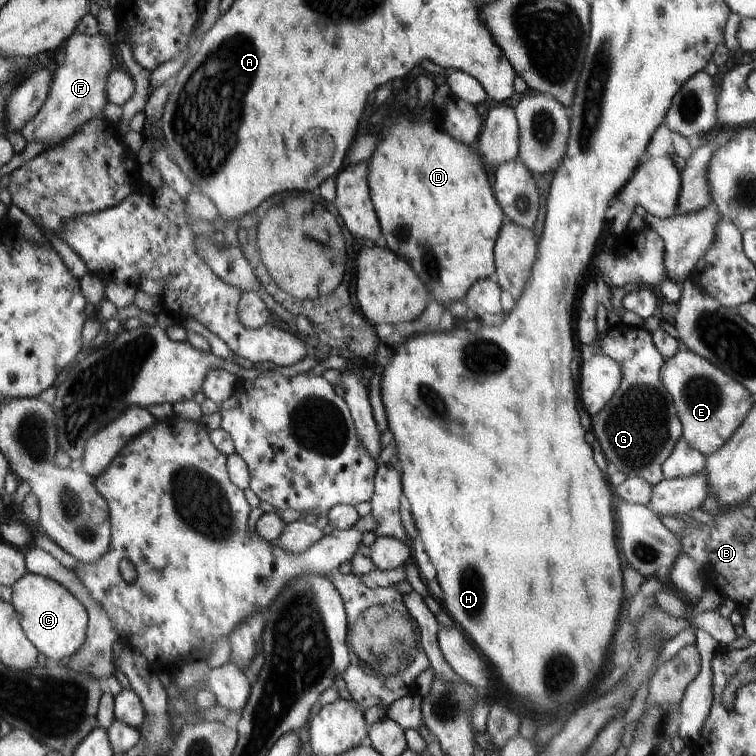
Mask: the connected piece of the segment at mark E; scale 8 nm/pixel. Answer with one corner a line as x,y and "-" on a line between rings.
685,347
664,361
661,381
676,407
677,417
683,426
683,439
705,457
730,440
753,405
750,392
739,382

